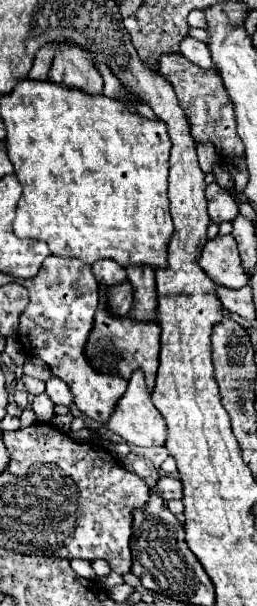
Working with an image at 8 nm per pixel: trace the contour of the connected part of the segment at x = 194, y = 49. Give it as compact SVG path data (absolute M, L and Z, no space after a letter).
M185 37L181 41L181 51L197 67L213 69L213 59L209 59L209 49L205 47L205 43L201 43L201 41L193 39L193 37Z

